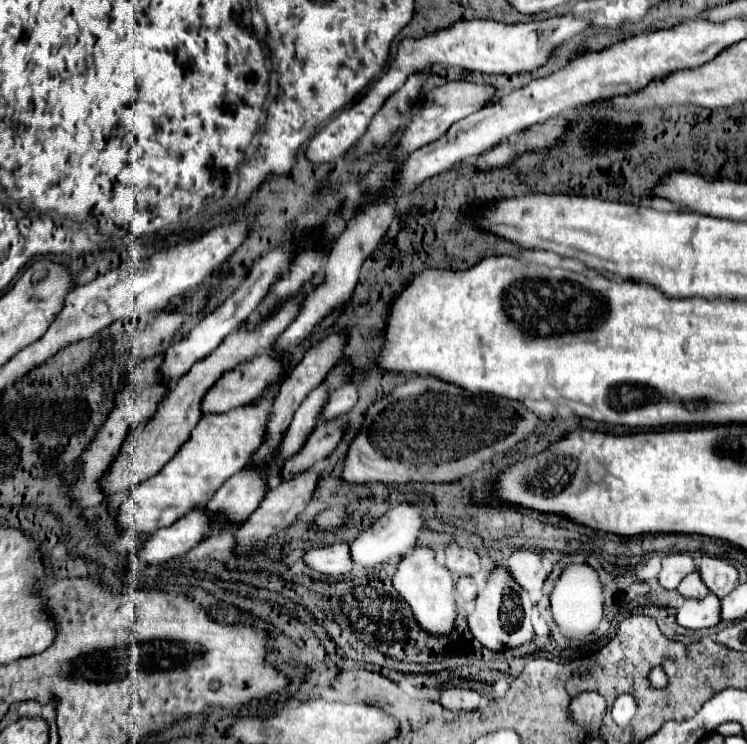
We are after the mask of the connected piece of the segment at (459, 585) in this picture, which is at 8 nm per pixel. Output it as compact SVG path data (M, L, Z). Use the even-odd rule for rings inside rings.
M460 577L460 579L456 581L456 591L458 591L458 595L460 595L464 601L470 601L470 599L476 597L478 585L476 585L476 581L474 581L472 577Z

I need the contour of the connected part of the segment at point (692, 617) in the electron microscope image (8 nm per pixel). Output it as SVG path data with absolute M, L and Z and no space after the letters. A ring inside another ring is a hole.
M710 593L700 601L686 599L676 613L676 621L678 625L694 631L714 627L720 623L720 599L714 593Z

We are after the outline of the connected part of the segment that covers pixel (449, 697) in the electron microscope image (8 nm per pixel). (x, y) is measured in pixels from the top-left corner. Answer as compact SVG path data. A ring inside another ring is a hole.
M442 687L440 703L452 711L474 711L480 707L482 695L470 687Z

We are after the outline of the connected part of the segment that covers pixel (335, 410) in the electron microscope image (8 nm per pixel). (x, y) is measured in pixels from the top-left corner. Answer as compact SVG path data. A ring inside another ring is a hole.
M344 385L340 389L336 389L326 407L324 407L324 413L322 413L322 421L328 421L328 419L336 419L336 417L342 417L346 413L352 411L352 407L358 403L358 393L356 393L356 385Z

